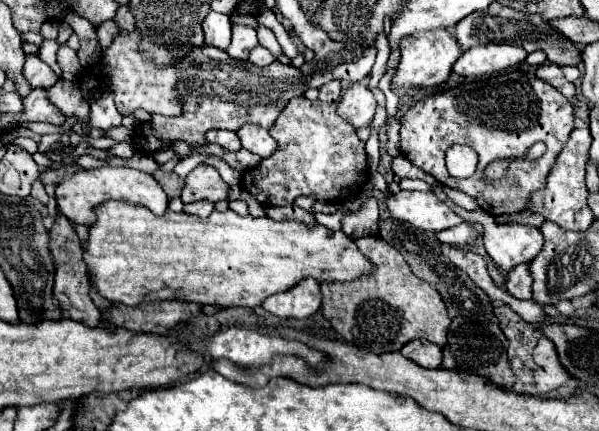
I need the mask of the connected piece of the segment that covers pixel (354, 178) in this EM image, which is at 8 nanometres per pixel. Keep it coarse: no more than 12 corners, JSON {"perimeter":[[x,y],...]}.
{"perimeter":[[294,98],[276,152],[242,174],[260,204],[356,198],[364,144],[336,104]]}

